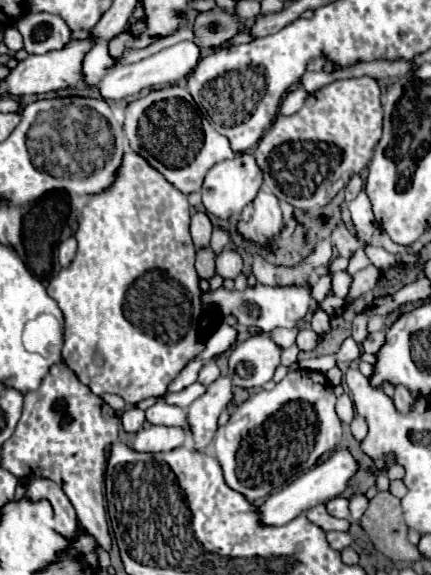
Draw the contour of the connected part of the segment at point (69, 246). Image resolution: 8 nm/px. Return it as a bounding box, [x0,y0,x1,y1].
[60,238,76,268]

